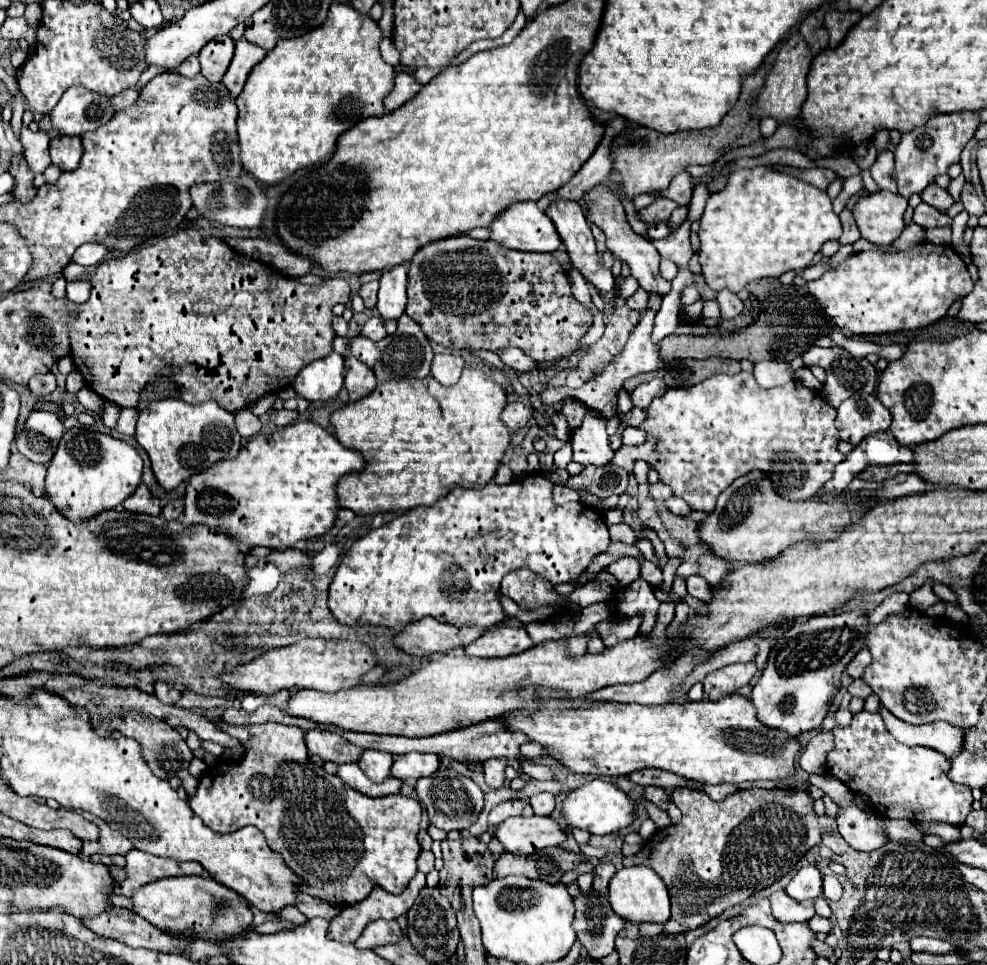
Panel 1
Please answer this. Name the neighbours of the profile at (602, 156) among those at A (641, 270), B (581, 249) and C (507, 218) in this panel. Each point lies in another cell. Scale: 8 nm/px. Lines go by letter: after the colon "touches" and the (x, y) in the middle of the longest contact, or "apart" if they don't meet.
A: touches (590, 190)
B: touches (564, 199)
C: touches (539, 207)

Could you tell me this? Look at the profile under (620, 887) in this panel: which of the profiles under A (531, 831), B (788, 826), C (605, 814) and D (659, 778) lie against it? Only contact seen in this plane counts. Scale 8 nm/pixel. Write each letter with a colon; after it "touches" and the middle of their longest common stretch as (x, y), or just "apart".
A: apart
B: touches (662, 881)
C: apart
D: apart

